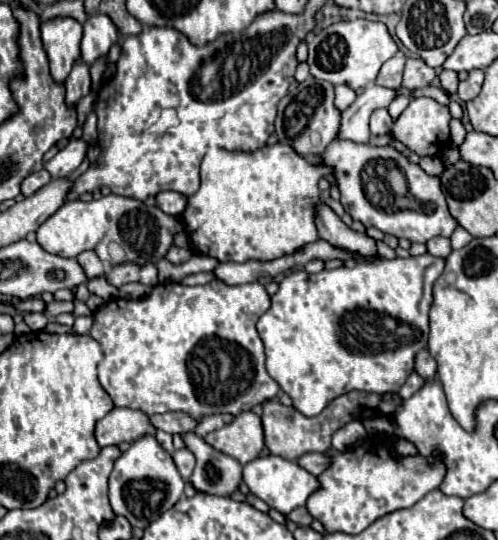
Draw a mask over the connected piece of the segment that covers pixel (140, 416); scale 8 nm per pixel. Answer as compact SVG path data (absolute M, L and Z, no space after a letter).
M114 407L104 419L98 421L94 435L100 447L106 447L118 445L122 441L132 443L144 435L156 435L156 427L144 411Z

